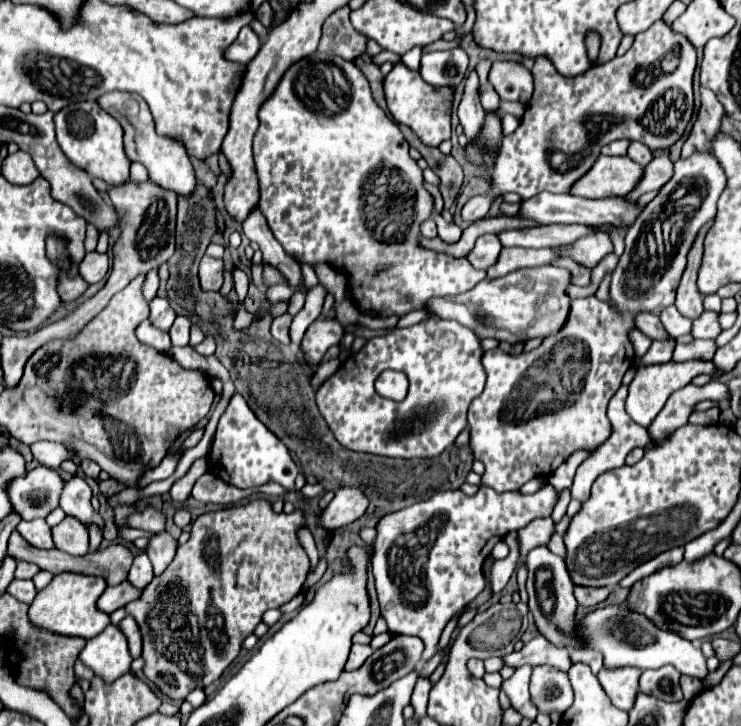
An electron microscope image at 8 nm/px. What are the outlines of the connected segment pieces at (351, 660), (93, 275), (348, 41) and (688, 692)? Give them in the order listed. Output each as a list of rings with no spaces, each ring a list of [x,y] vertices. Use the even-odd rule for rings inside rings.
[[[354,644],[352,650],[350,650],[350,656],[348,656],[348,662],[346,662],[346,670],[356,670],[356,668],[360,668],[372,652],[374,652],[374,650],[372,650],[370,646]]]
[[[88,252],[84,256],[84,262],[80,266],[80,274],[82,278],[88,282],[88,284],[96,284],[100,282],[110,270],[110,260],[106,254],[100,254],[100,252]]]
[[[342,6],[328,16],[318,50],[338,54],[346,60],[354,60],[354,56],[366,52],[366,36],[356,32],[350,24],[350,6]]]
[[[680,676],[680,686],[682,686],[686,700],[692,700],[696,694],[700,694],[704,690],[702,682],[698,678],[692,678],[692,676]]]

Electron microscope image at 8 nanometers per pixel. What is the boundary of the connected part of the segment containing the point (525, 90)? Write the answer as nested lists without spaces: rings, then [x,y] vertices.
[[[496,60],[490,70],[490,82],[502,100],[530,102],[532,96],[532,72],[516,60]]]

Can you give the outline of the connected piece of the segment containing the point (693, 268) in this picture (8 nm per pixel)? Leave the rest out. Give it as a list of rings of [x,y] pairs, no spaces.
[[[706,224],[706,228],[702,228],[702,232],[698,234],[698,240],[694,242],[694,248],[690,250],[690,262],[686,266],[686,272],[682,276],[682,282],[678,286],[676,292],[676,306],[678,310],[686,316],[686,318],[696,318],[702,312],[702,294],[696,288],[696,272],[698,272],[698,264],[702,258],[702,240],[704,234],[708,232],[710,224]]]

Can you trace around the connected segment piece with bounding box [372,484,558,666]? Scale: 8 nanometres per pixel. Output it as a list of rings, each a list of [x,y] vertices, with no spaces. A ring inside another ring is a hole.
[[[550,484],[540,488],[536,494],[522,494],[522,492],[498,494],[492,488],[480,488],[476,496],[466,496],[462,490],[452,490],[452,492],[436,492],[430,500],[412,504],[410,508],[402,508],[378,520],[378,546],[374,546],[372,568],[376,578],[380,610],[388,622],[390,632],[414,634],[424,640],[426,648],[422,652],[420,666],[424,666],[436,654],[440,634],[448,624],[448,620],[484,590],[482,564],[490,556],[490,548],[498,542],[498,538],[504,538],[512,530],[524,528],[536,518],[550,516],[556,502],[558,502],[558,492]]]

